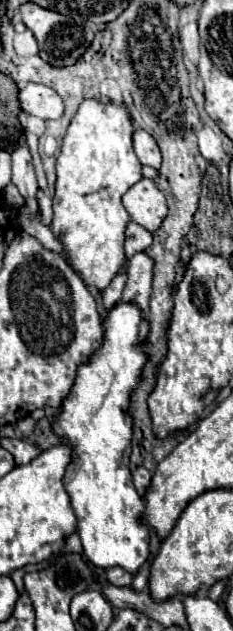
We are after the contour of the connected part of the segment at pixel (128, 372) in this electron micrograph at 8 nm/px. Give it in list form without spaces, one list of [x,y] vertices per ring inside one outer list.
[[[118,303],[108,315],[104,323],[104,345],[98,349],[98,353],[90,359],[90,363],[80,365],[76,383],[70,391],[70,395],[62,403],[62,411],[56,423],[56,433],[64,437],[66,445],[72,447],[72,463],[66,469],[64,485],[72,499],[72,507],[78,519],[78,535],[82,539],[84,555],[94,567],[110,569],[110,567],[122,567],[130,571],[130,575],[136,575],[138,569],[148,559],[148,539],[150,539],[150,527],[144,523],[146,505],[144,499],[136,493],[132,481],[130,481],[130,433],[132,433],[132,419],[126,411],[128,407],[128,395],[140,381],[140,371],[146,363],[146,355],[142,353],[142,347],[138,343],[138,329],[142,325],[142,313],[132,303]]]

